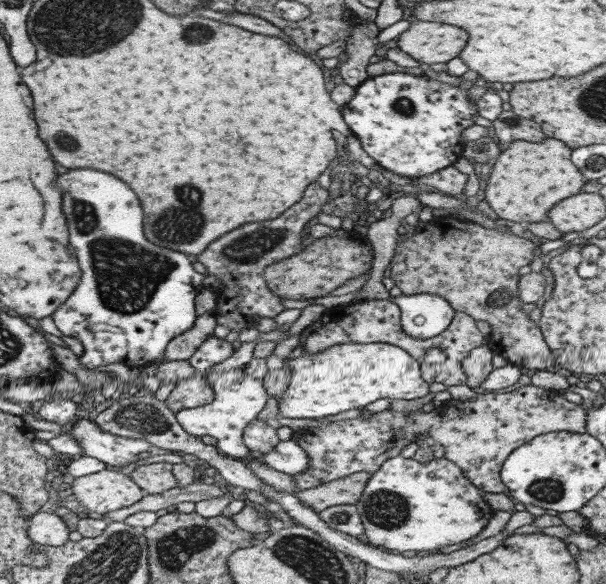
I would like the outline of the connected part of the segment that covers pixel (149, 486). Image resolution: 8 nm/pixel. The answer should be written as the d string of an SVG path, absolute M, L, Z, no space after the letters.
M172 463L140 465L130 477L148 494L161 494L177 487L175 468Z

